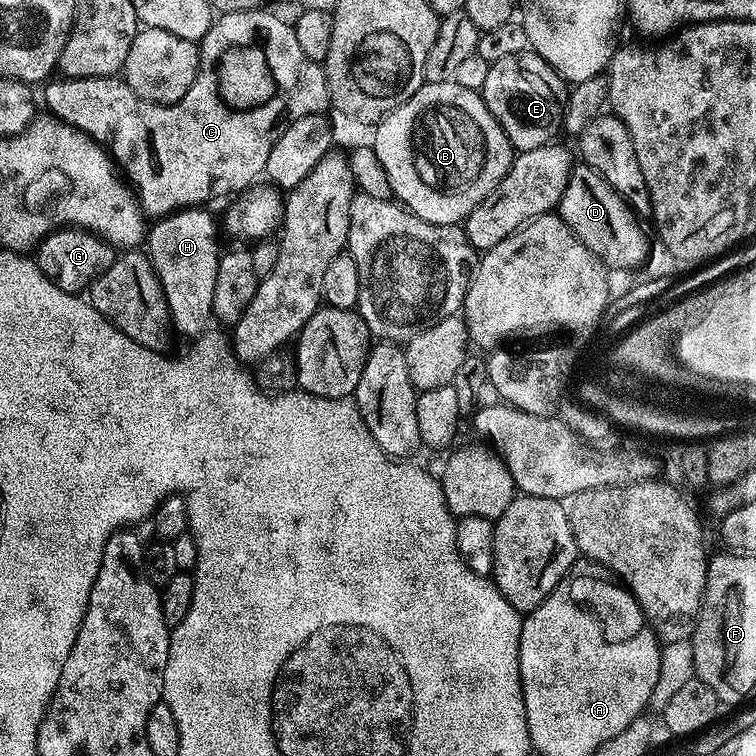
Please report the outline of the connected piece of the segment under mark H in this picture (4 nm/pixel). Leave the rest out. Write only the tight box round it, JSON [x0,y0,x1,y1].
[146,207,221,338]

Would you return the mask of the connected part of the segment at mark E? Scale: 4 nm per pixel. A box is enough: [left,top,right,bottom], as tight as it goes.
[482,50,569,152]

